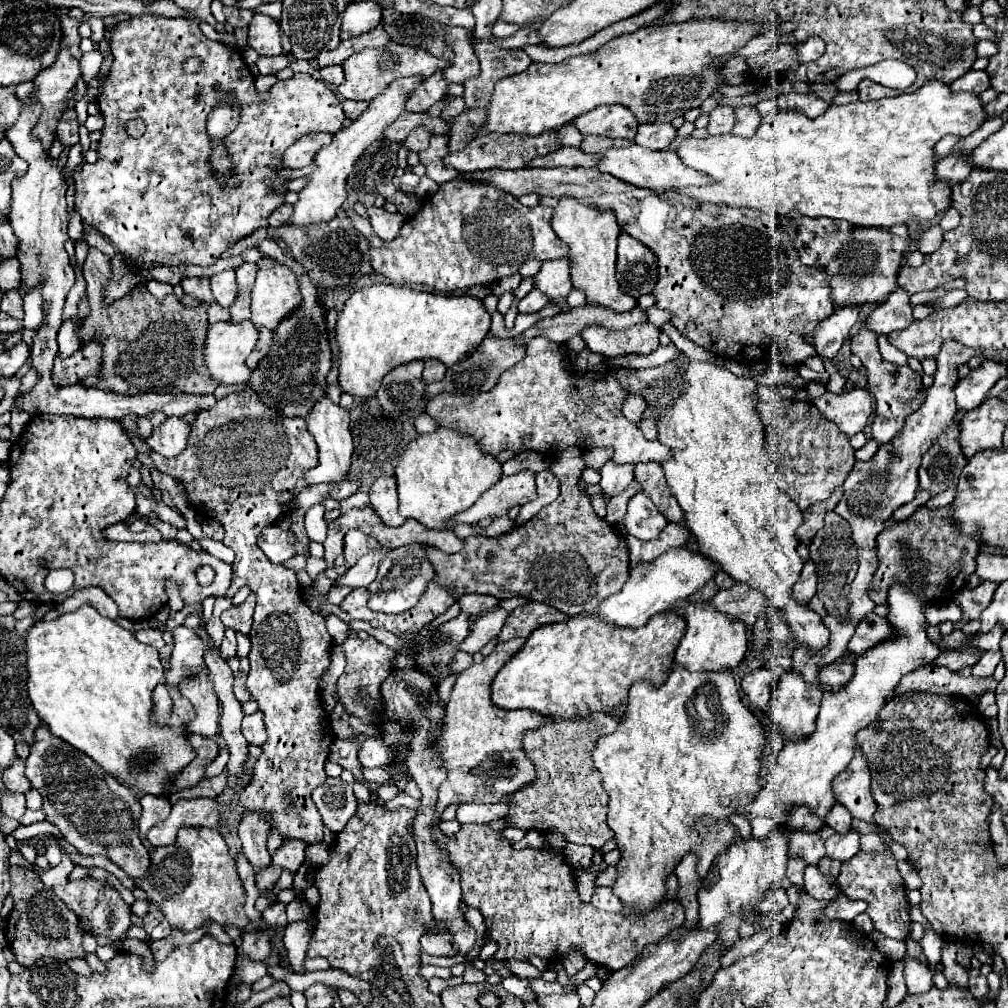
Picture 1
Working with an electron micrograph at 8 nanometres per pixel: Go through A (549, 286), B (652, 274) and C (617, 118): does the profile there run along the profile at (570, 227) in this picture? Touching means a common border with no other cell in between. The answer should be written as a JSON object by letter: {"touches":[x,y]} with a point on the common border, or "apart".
{"A":{"touches":[569,272]},"B":{"touches":[615,271]},"C":"apart"}

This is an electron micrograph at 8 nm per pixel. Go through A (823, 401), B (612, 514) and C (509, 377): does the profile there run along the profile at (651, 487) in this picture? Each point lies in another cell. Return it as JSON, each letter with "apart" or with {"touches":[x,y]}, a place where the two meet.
{"A":"apart","B":{"touches":[639,483]},"C":{"touches":[648,461]}}

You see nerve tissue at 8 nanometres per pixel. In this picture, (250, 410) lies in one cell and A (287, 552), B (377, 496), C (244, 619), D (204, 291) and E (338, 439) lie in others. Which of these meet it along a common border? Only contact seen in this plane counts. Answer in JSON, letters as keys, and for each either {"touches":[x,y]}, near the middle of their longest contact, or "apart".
{"A":{"touches":[261,549]},"B":"apart","C":{"touches":[253,612]},"D":"apart","E":{"touches":[317,452]}}

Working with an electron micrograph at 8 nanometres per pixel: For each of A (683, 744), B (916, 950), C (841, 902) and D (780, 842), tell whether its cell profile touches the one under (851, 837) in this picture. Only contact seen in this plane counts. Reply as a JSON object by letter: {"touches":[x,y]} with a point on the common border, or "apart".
{"A":"apart","B":"apart","C":"apart","D":"apart"}

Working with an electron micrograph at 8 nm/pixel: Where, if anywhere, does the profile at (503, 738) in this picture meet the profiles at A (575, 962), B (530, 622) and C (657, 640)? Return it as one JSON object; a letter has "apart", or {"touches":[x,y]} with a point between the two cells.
{"A":"apart","B":{"touches":[511,639]},"C":{"touches":[515,709]}}

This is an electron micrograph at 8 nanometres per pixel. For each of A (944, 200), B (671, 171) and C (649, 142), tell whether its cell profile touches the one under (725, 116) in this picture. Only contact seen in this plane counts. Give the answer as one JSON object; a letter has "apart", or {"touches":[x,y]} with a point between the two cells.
{"A":{"touches":[720,134]},"B":"apart","C":"apart"}

